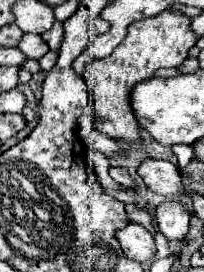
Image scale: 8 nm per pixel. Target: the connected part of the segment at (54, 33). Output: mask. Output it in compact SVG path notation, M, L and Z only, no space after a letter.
M56 20L56 24L48 32L42 34L42 38L50 46L50 50L58 50L60 48L62 36L64 36L64 30L62 30L62 22L58 22L58 20Z

